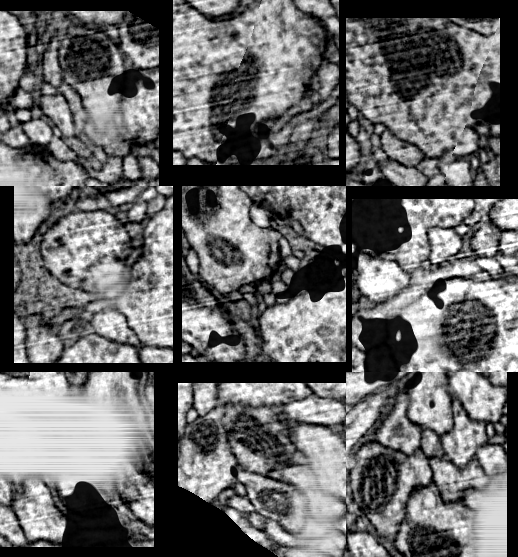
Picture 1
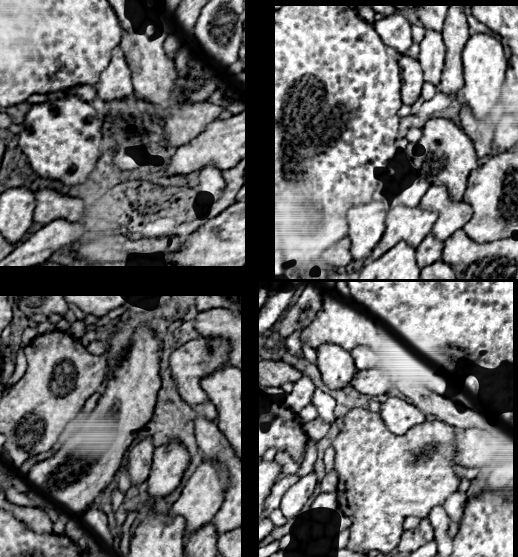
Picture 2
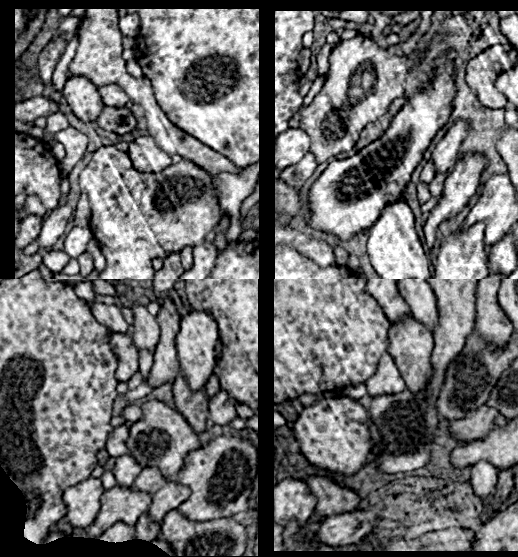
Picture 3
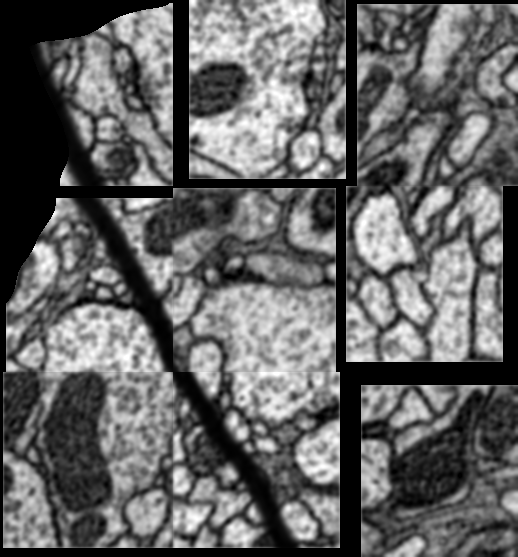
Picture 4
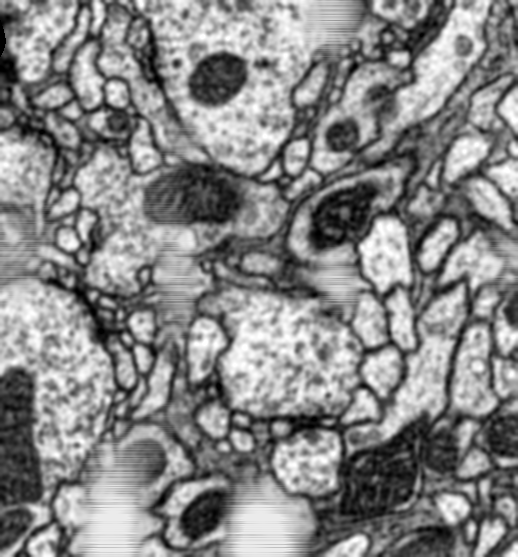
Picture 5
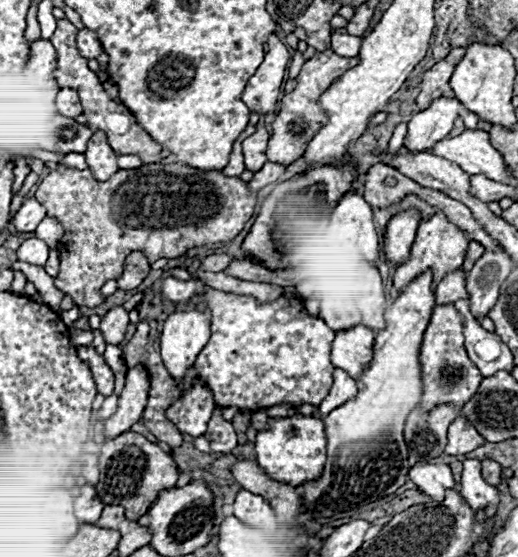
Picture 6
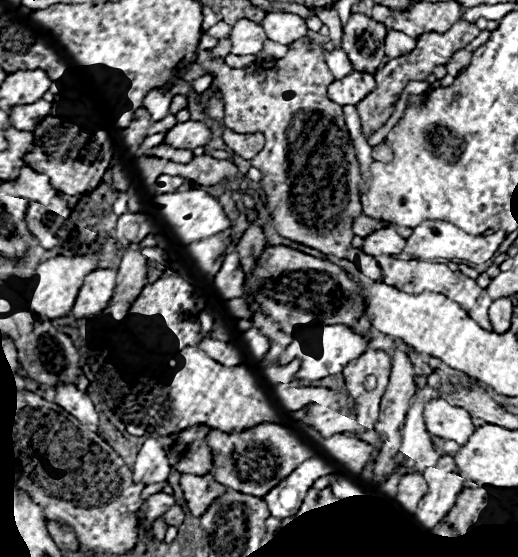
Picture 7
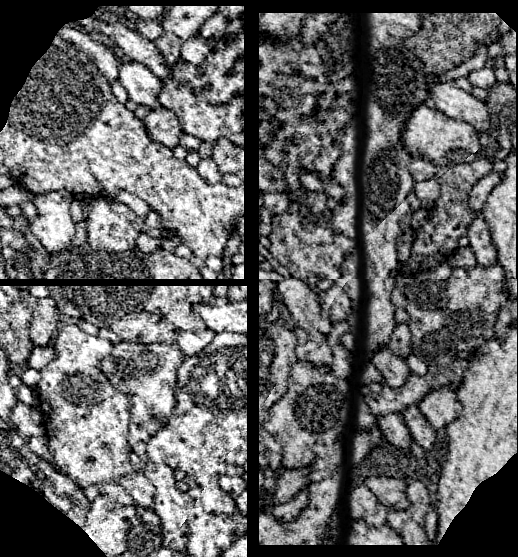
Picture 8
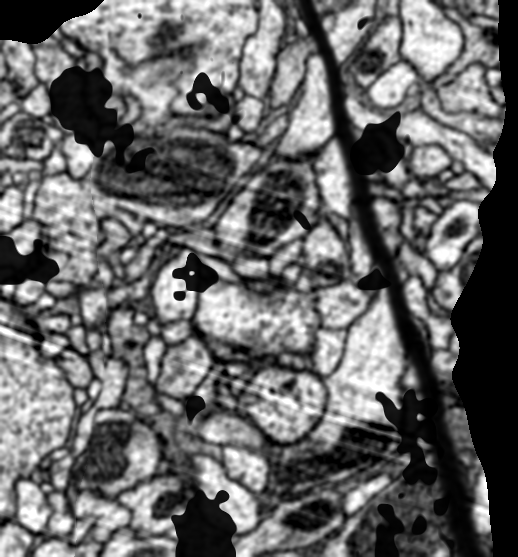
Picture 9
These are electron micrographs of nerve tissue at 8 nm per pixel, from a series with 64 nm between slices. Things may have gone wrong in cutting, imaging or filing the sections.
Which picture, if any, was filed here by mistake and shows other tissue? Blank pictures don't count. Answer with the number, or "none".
8

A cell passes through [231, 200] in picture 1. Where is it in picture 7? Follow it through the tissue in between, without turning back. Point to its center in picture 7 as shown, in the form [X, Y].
[413, 277]

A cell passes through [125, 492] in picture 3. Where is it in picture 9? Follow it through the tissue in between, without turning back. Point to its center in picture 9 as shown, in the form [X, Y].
[57, 556]

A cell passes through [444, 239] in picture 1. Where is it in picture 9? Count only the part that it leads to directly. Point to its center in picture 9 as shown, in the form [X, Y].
[80, 156]

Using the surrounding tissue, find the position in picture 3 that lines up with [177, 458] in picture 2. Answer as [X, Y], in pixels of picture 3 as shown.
[479, 161]

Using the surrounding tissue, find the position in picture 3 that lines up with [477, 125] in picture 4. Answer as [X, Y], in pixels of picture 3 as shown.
[464, 121]

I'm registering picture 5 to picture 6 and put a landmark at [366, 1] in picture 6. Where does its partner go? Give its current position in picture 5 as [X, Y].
[420, 16]

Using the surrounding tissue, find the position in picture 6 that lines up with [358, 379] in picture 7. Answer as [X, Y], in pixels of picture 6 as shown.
[385, 196]

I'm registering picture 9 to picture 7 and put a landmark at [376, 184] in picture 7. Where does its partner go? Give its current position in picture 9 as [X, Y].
[189, 114]

